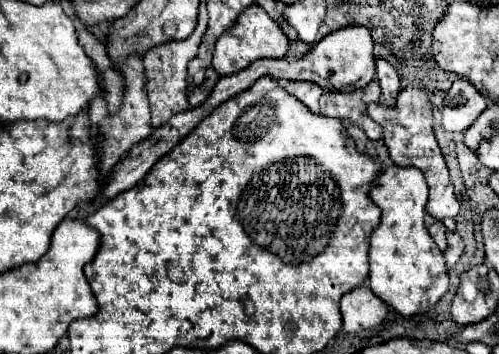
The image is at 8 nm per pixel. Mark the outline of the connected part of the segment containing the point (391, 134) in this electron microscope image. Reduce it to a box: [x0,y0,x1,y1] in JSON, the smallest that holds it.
[368,85,460,221]

